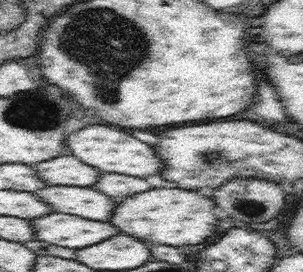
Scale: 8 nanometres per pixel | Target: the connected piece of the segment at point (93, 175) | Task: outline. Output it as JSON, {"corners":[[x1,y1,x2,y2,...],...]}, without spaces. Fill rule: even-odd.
{"corners":[[58,156,48,162,35,164,34,170,42,180,54,186,92,187,100,179,100,172,94,166,78,162,74,156]]}

